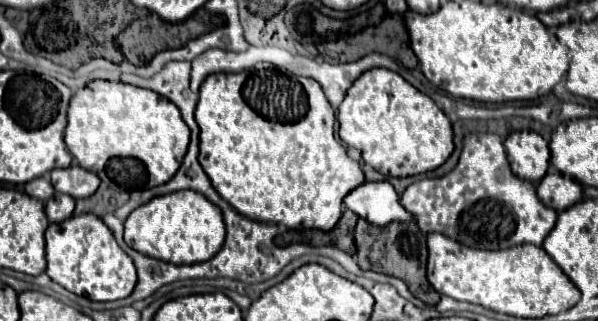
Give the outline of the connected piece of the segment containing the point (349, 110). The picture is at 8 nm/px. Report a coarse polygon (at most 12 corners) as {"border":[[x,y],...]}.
{"border":[[389,69],[339,105],[339,137],[411,177],[453,153],[435,101]]}

